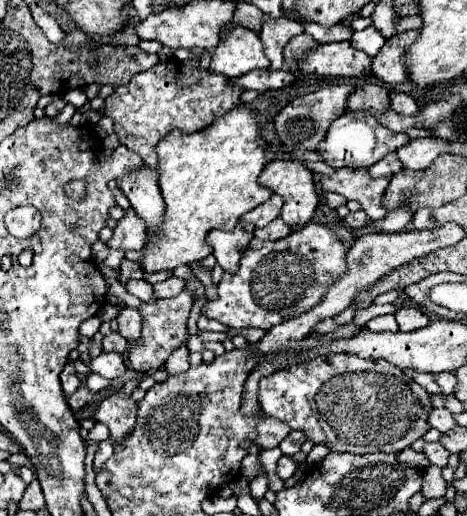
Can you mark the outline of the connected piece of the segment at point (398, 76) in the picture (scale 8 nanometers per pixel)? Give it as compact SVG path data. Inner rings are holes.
M418 29L406 31L406 33L398 33L394 37L390 37L384 47L380 49L380 53L372 59L372 71L376 77L380 77L382 81L388 83L402 83L408 79L408 69L404 63L404 51L408 45L412 45L412 41L418 39Z

